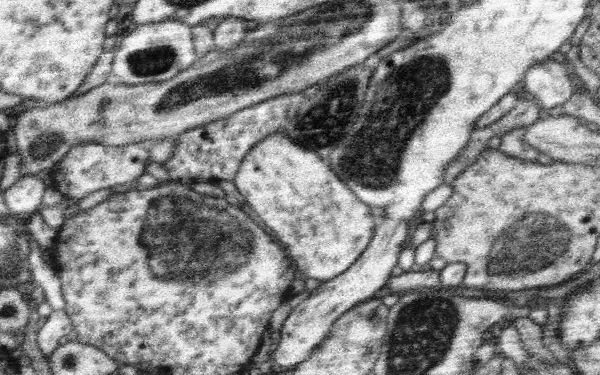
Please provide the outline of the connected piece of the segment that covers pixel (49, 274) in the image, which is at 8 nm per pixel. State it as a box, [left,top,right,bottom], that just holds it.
[28,236,67,311]

